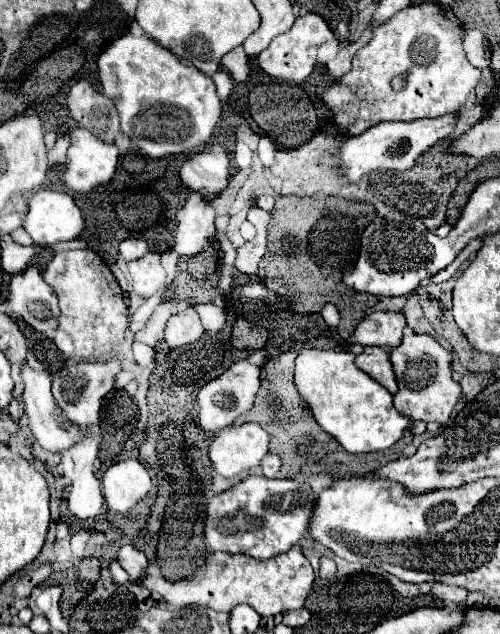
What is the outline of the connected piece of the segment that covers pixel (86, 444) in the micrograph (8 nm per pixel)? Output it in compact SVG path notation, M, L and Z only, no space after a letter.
M84 429L84 439L72 447L68 455L62 455L64 477L68 477L72 483L68 507L78 519L94 519L104 505L102 485L94 475L99 445L100 439Z

